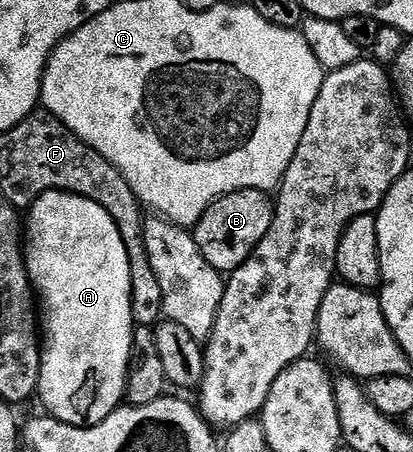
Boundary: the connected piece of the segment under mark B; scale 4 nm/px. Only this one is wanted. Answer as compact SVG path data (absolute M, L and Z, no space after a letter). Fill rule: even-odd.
M244 188L220 196L191 230L203 258L207 258L207 262L211 262L211 266L215 266L215 270L222 274L234 272L243 266L255 246L263 242L267 230L271 230L273 206L270 193L261 192L258 188Z

